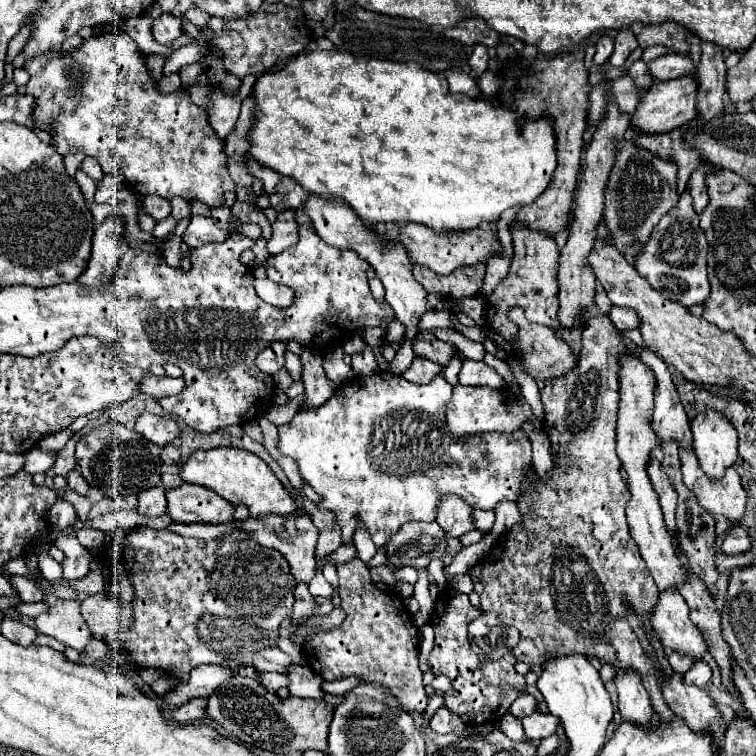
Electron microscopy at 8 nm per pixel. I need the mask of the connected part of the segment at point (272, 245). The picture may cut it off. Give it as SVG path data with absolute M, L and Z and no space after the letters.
M285 210L277 214L277 220L271 224L273 234L267 240L267 250L269 254L279 254L283 248L291 248L297 244L297 222L295 222L295 212Z

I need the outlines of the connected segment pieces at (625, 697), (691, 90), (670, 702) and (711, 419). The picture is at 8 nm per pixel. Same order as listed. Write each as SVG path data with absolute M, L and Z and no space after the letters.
M615 668L613 684L619 692L619 712L623 720L635 724L651 724L653 706L647 690L641 684L641 676L637 670Z
M689 76L669 82L655 82L639 100L639 108L631 116L631 130L641 134L665 134L675 128L685 128L689 122L695 120L695 92L697 82Z
M671 672L667 678L659 678L659 686L667 706L677 716L681 716L691 730L709 730L715 744L721 744L725 724L721 722L721 714L715 708L715 702L703 688L685 684L683 674L679 672Z
M717 410L699 412L691 422L693 450L709 478L721 478L737 460L737 430Z

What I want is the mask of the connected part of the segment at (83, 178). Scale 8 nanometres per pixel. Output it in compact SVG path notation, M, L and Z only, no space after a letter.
M77 170L75 180L77 180L77 184L79 184L79 188L81 188L81 192L83 192L87 204L93 204L93 196L95 196L97 184L95 184L95 182L85 174L85 172L81 172L81 170Z

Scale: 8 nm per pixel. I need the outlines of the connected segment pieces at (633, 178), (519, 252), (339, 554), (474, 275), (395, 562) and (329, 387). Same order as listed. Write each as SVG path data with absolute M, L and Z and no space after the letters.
M631 140L625 142L617 154L615 166L609 174L609 190L605 194L605 224L615 246L625 256L631 256L635 248L627 248L631 240L647 240L647 232L659 222L663 212L669 212L679 200L677 194L677 166L669 160L661 160L645 148L635 146Z
M515 224L509 230L511 230L511 236L513 236L515 256L511 260L509 274L497 284L493 294L487 298L487 322L491 320L491 328L495 332L499 332L505 340L511 340L515 336L517 328L515 328L515 324L511 324L511 320L507 320L507 308L523 306L525 308L525 318L529 322L547 324L547 326L555 328L557 334L569 342L571 350L579 358L581 324L579 324L579 328L575 328L575 332L563 332L563 328L559 328L559 320L555 320L557 310L559 310L559 300L555 300L555 296L559 292L557 280L555 280L559 250L557 250L555 240L551 236L547 236L545 232L535 232L535 230L531 230L531 228L523 226L523 224Z
M343 544L339 550L335 550L335 554L325 556L319 560L319 566L323 564L341 564L341 562L351 562L355 558L355 546L353 544Z
M413 264L413 276L427 292L435 292L445 298L465 298L479 292L485 278L485 268L485 264L477 264L475 268L459 268L443 276L427 266Z
M407 522L385 544L387 564L391 568L411 566L415 570L425 570L433 558L443 556L445 546L445 532L437 522Z
M301 346L299 358L301 358L301 364L303 364L301 382L305 386L305 404L319 406L335 392L335 382L331 382L325 376L323 366L321 366L321 362L323 362L321 354L313 354L311 348Z

